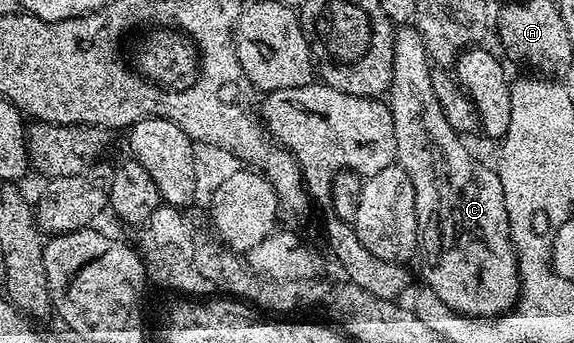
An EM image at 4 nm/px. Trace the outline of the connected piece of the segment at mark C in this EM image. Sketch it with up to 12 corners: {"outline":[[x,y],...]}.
{"outline":[[416,27],[389,105],[430,293],[493,318],[519,301],[501,180],[442,114]]}

